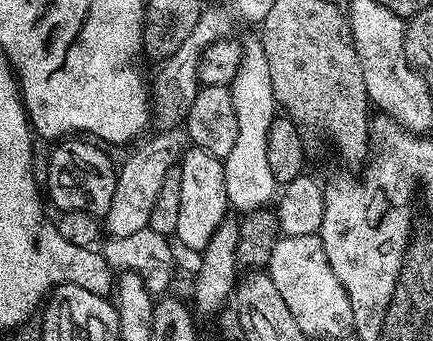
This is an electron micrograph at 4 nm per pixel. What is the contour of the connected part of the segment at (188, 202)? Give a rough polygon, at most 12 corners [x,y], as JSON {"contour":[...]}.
{"contour":[[195,145],[178,160],[175,238],[200,253],[226,218],[224,164]]}

